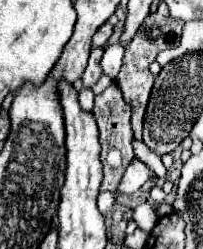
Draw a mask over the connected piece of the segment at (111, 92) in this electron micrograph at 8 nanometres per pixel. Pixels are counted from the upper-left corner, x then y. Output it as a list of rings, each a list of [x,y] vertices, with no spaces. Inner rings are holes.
[[[112,82],[100,96],[96,96],[96,104],[92,114],[98,120],[98,128],[100,128],[100,144],[102,144],[102,164],[104,164],[104,180],[102,180],[102,192],[114,192],[126,172],[126,168],[130,166],[130,162],[134,160],[134,132],[130,126],[130,116],[132,116],[132,106],[128,102],[124,102],[122,98],[122,90],[118,88],[116,82]]]

